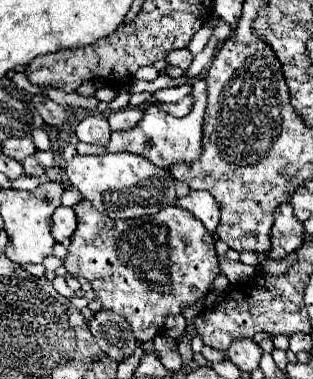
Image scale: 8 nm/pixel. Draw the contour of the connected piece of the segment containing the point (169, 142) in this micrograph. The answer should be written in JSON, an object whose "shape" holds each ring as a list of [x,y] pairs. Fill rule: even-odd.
{"shape":[[[200,76],[194,80],[192,84],[192,92],[190,96],[194,98],[192,102],[192,110],[188,116],[184,118],[176,118],[164,110],[158,108],[158,104],[150,104],[142,116],[142,120],[138,122],[138,126],[134,126],[132,130],[124,130],[124,132],[112,132],[110,142],[106,146],[94,146],[94,144],[86,144],[86,142],[78,142],[76,144],[76,152],[78,154],[110,154],[110,152],[134,152],[140,154],[144,158],[148,158],[152,164],[160,166],[160,168],[168,168],[174,162],[194,162],[198,160],[198,156],[202,154],[202,118],[204,118],[204,110],[207,106],[207,80],[206,76]]]}

